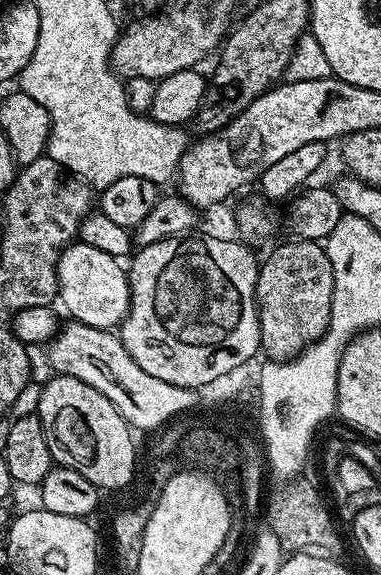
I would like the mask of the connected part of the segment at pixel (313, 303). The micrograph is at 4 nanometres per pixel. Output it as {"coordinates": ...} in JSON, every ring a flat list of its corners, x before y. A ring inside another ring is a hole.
{"coordinates":[[290,238,260,264,255,302,260,350,268,360,286,361,323,337,332,311,333,267,326,248,312,238]]}

